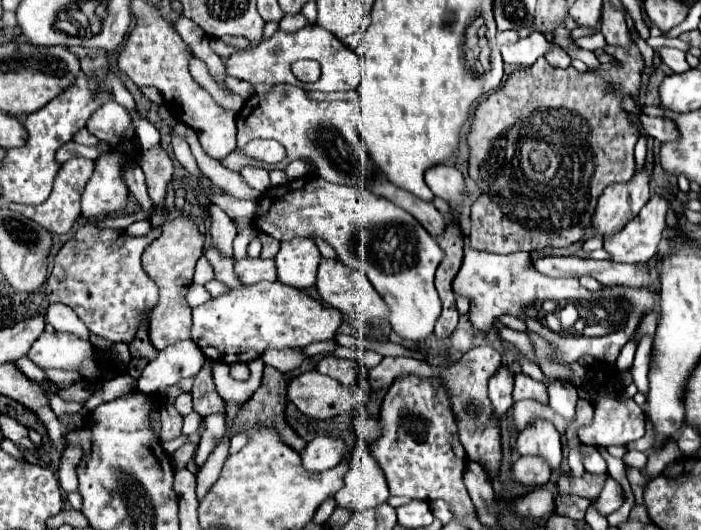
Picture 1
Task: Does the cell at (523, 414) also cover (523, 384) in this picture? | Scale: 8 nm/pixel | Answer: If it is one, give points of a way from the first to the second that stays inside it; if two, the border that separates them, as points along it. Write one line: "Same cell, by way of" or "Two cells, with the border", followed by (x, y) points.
Two cells, with the border (515, 402), (528, 399), (535, 399), (539, 402), (542, 402), (543, 404), (548, 404)

